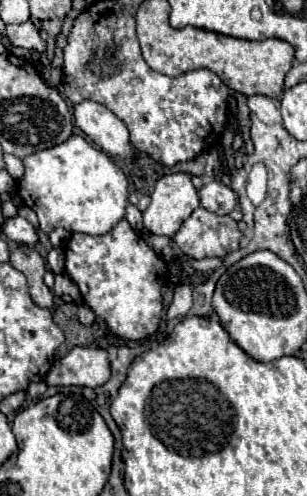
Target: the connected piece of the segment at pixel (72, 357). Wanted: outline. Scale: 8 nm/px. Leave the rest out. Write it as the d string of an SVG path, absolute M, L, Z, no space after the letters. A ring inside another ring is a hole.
M91 345L74 347L66 357L58 359L48 377L48 385L78 385L78 387L100 387L110 379L108 351Z

